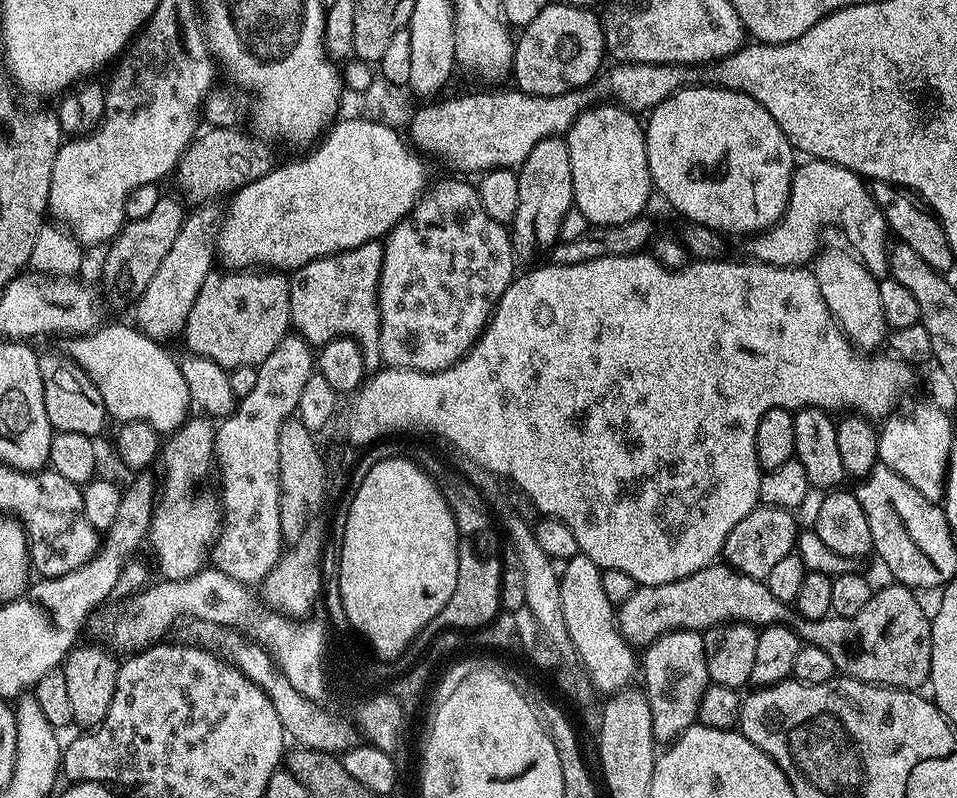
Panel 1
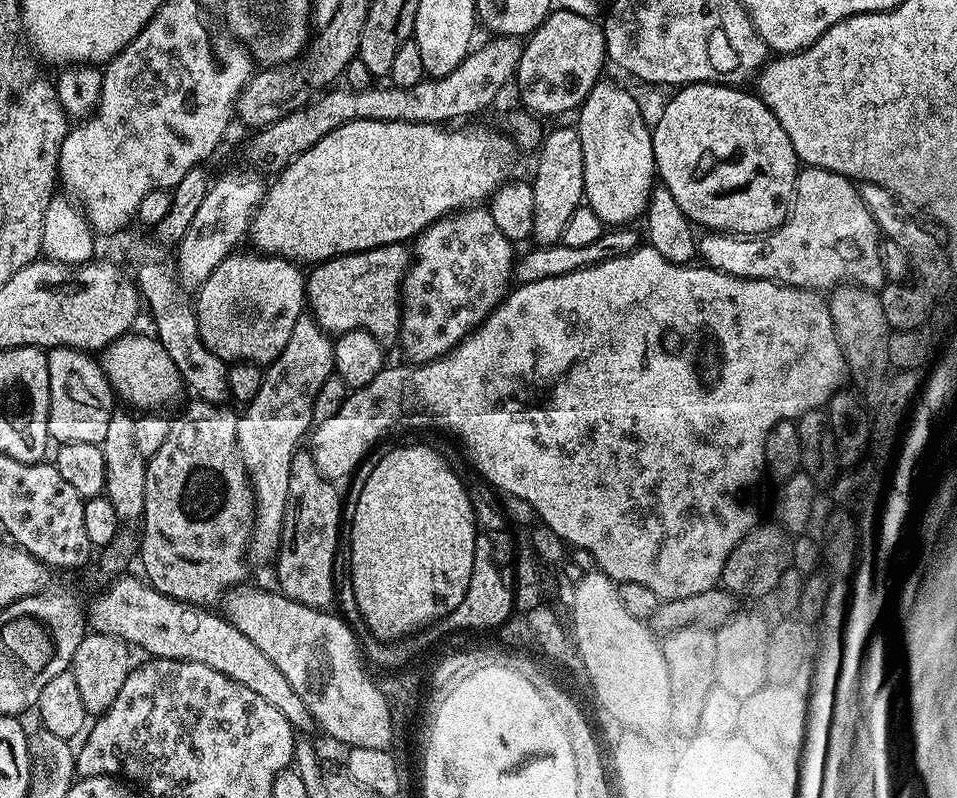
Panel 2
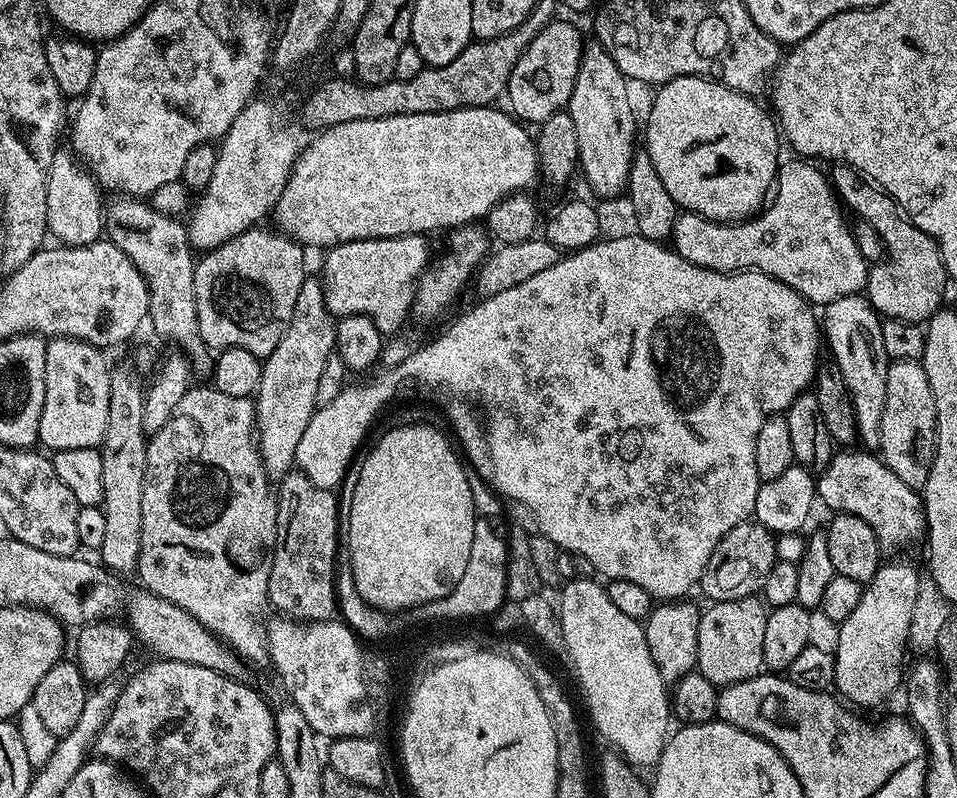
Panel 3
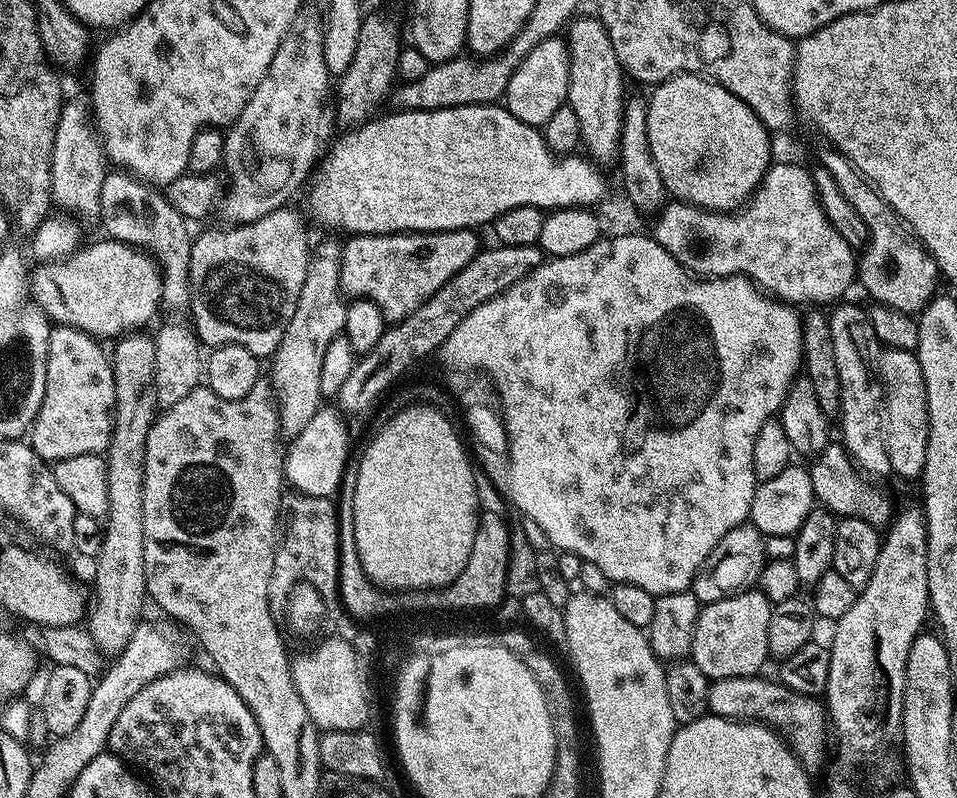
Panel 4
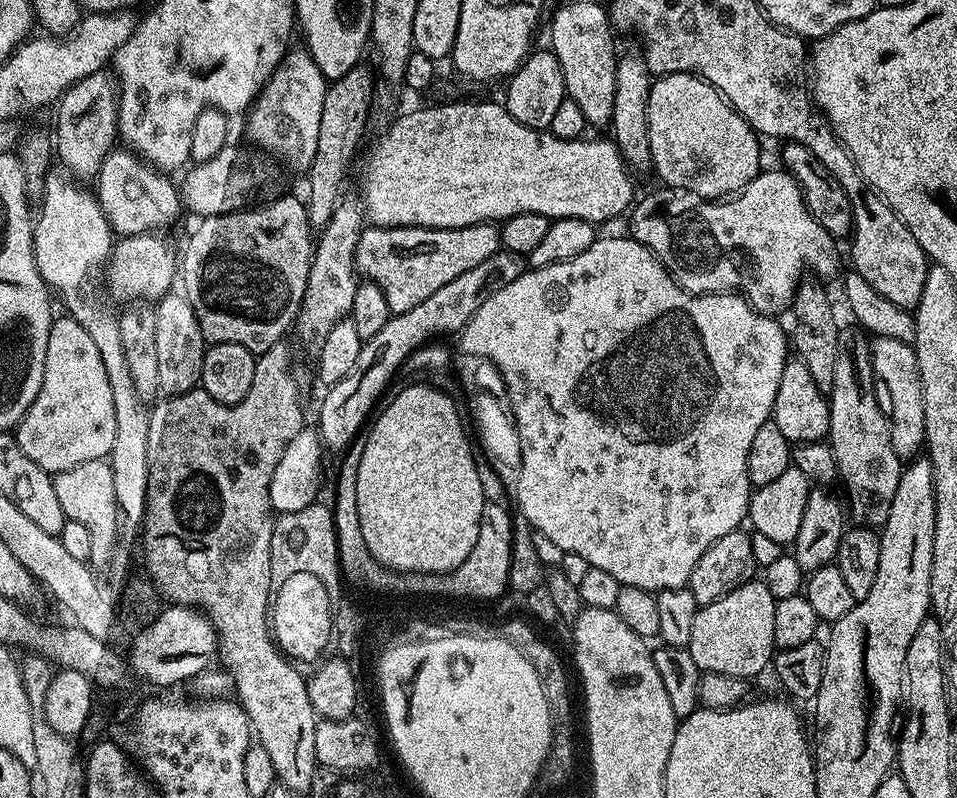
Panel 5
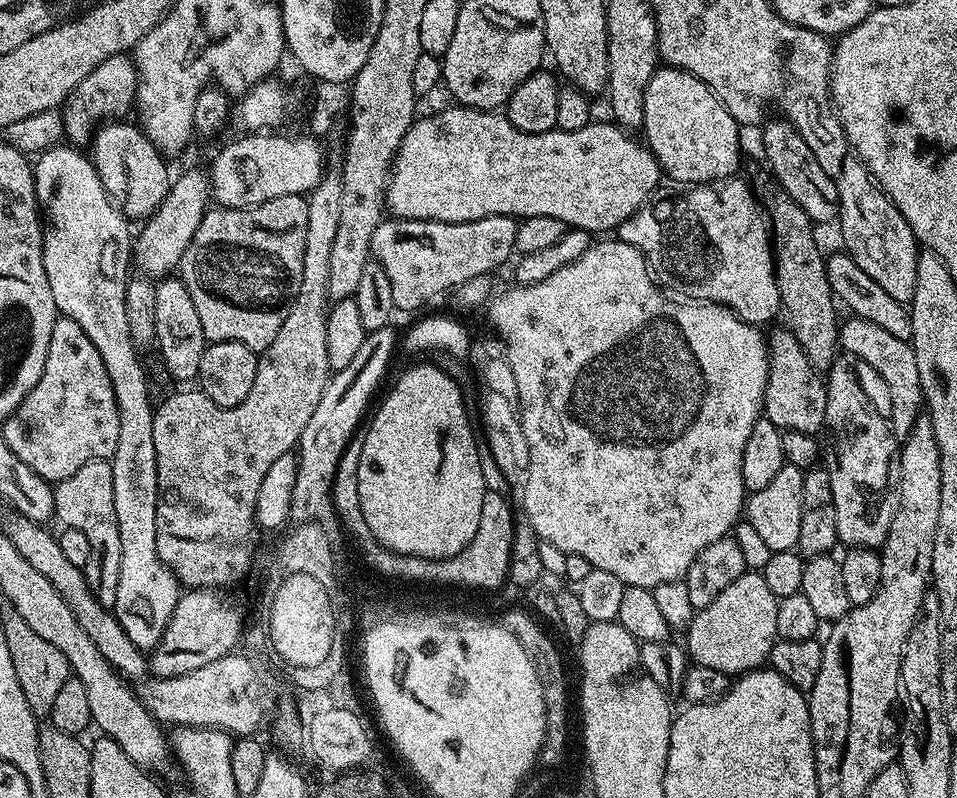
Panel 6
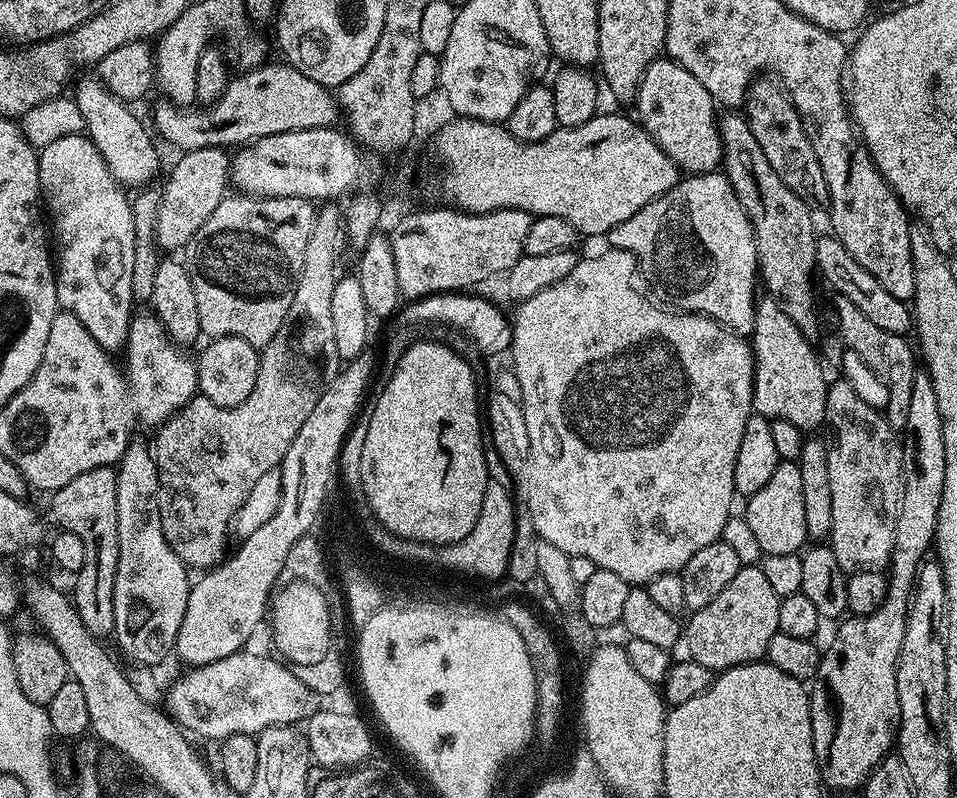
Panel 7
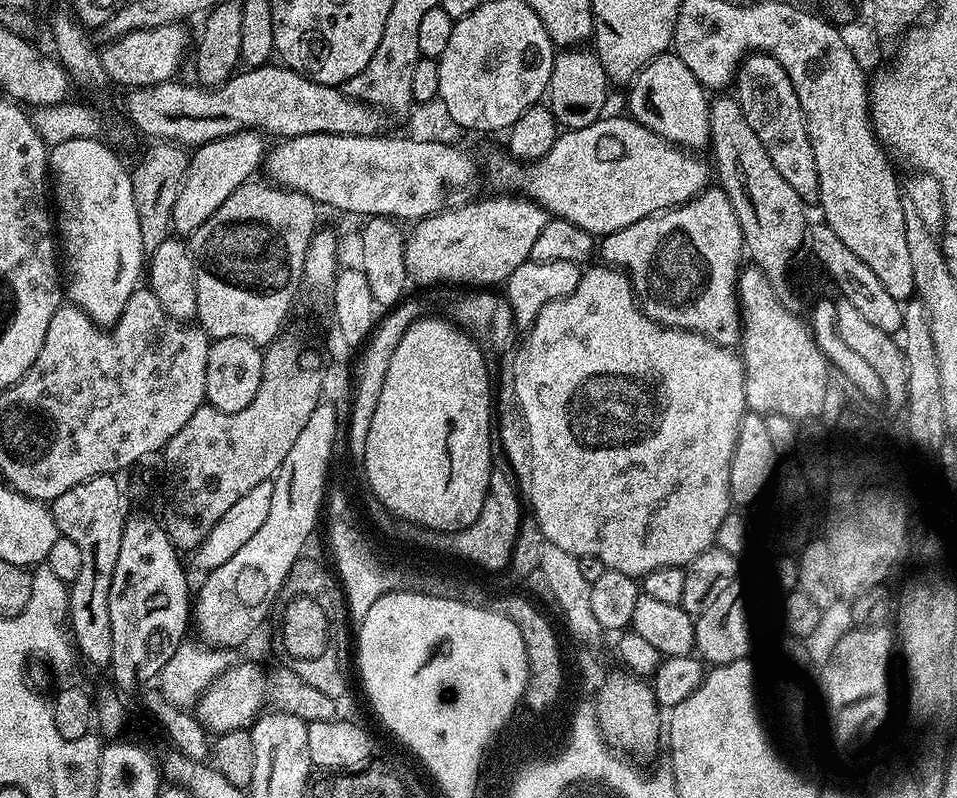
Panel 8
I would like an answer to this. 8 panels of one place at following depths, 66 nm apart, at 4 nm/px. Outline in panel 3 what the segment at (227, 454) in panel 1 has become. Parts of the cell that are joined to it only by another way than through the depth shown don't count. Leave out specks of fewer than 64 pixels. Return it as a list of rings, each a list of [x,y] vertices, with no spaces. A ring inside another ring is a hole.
[[[305,278],[302,282],[302,290],[298,290],[298,302],[294,302],[294,314],[290,318],[290,326],[286,326],[286,334],[282,334],[282,342],[274,346],[274,350],[263,361],[264,369],[260,379],[260,387],[255,393],[256,427],[258,429],[258,443],[260,445],[260,456],[264,459],[264,466],[269,477],[283,478],[293,471],[295,460],[295,447],[301,441],[306,426],[318,405],[318,382],[322,378],[322,370],[326,362],[334,355],[336,347],[336,325],[337,317],[328,306],[328,297],[323,283],[320,284],[312,278]]]

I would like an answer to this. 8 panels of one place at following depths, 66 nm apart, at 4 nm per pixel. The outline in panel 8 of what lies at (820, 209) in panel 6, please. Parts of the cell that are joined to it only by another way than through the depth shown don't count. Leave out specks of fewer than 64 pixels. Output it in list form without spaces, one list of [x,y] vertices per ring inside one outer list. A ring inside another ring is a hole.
[[[767,52],[751,53],[744,57],[736,72],[734,95],[738,106],[742,106],[742,114],[746,114],[746,122],[750,122],[754,134],[758,134],[766,154],[770,154],[770,162],[774,162],[778,174],[782,174],[783,180],[803,198],[805,205],[815,205],[820,198],[818,162],[814,162],[802,102],[798,102],[798,94],[794,94],[790,74]]]

